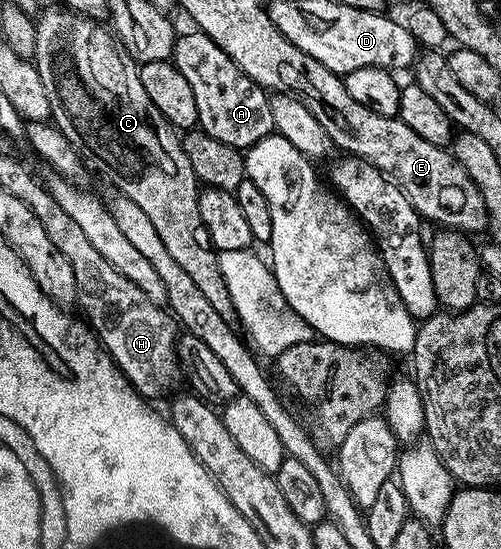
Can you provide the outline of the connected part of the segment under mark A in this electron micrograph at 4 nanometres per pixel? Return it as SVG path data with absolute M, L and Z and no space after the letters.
M191 29L188 35L180 34L175 41L173 62L177 69L181 69L185 81L189 81L190 87L193 88L193 97L197 100L197 113L199 114L198 126L206 135L230 147L246 149L275 131L271 95L258 83L253 82L236 65L233 57L229 57L229 53L225 53L225 49L221 49L221 45L217 45L217 41L209 38L204 31Z

